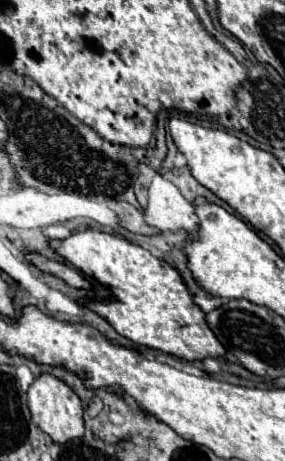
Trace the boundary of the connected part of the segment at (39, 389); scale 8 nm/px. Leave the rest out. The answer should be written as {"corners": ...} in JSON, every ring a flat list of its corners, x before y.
{"corners":[[40,374,28,388,28,408,36,426,46,432,54,442,64,444,68,440,80,438,84,434,84,420,82,420,82,402,78,394,60,378,52,374]]}

